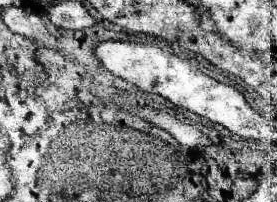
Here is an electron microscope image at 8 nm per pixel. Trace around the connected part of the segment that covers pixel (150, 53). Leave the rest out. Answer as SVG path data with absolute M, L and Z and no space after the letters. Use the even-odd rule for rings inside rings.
M105 40L95 46L95 56L97 60L115 76L135 84L143 92L155 92L167 98L171 104L191 110L211 122L217 122L225 126L229 132L247 138L249 140L249 128L253 128L253 122L249 124L249 104L243 100L243 94L235 90L233 86L221 84L201 70L197 70L193 64L187 60L161 50L151 44L135 44L135 42L119 42L119 40ZM245 128L245 134L243 134Z

